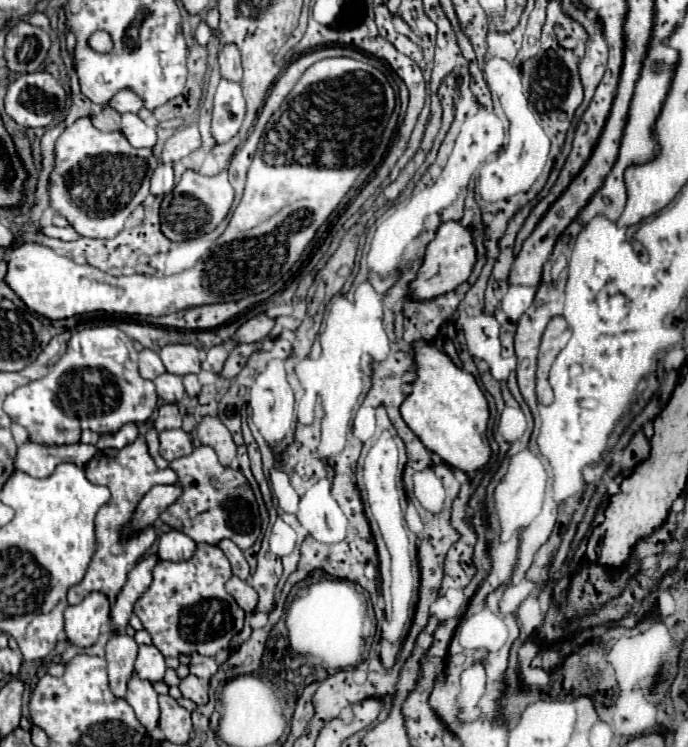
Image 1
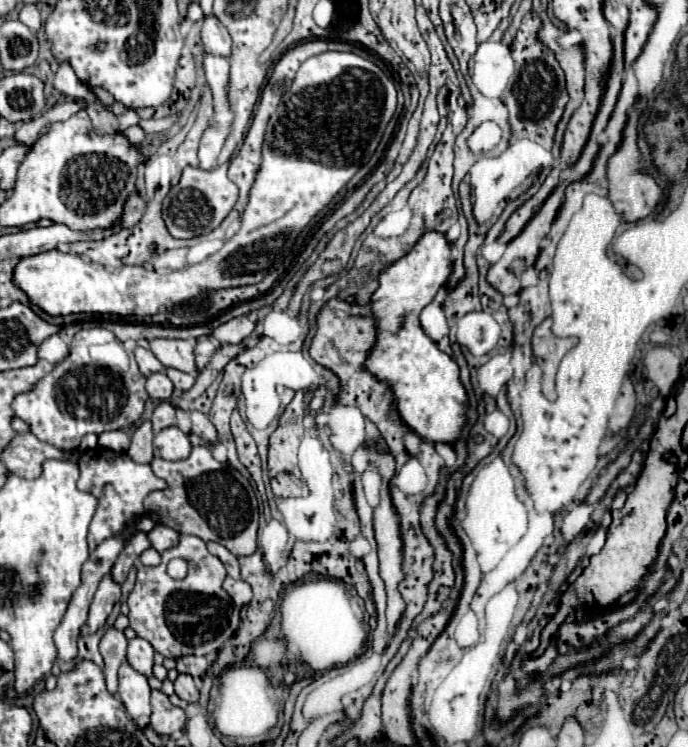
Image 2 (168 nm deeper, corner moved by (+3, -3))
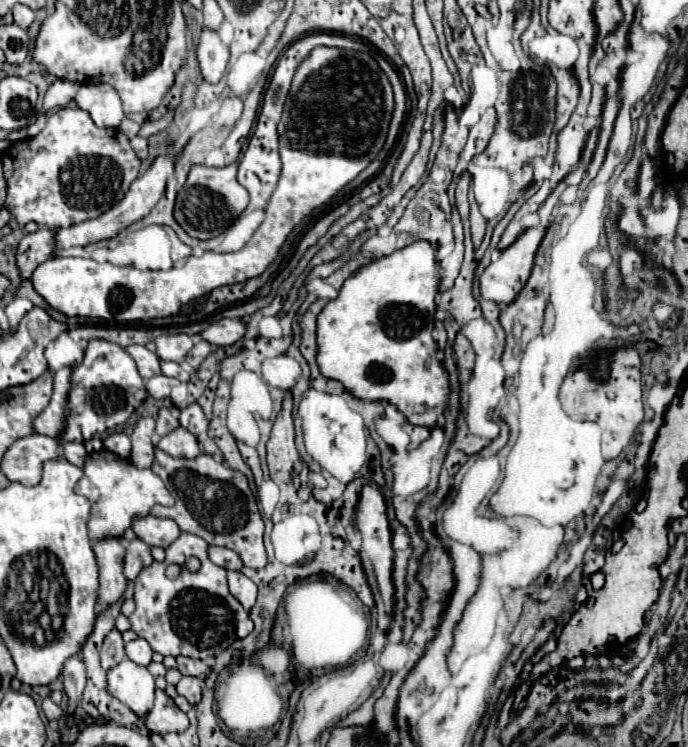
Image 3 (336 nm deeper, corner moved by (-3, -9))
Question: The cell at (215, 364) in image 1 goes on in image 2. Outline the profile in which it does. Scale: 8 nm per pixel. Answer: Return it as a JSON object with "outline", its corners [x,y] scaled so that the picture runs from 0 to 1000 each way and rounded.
{"outline":[[[301,451],[286,454],[286,465],[283,465],[286,494],[298,494],[301,491],[301,483],[307,483],[307,478],[313,475],[313,470],[315,470],[315,465]]]}

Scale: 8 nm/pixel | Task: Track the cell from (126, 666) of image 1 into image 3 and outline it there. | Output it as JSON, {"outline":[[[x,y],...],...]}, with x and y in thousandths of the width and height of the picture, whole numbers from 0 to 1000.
{"outline":[[[164,842],[156,853],[153,853],[153,861],[150,861],[150,869],[147,869],[147,893],[150,896],[161,896],[167,893],[173,885],[182,882],[182,869],[179,869],[179,855],[176,855],[176,847],[170,842]]]}

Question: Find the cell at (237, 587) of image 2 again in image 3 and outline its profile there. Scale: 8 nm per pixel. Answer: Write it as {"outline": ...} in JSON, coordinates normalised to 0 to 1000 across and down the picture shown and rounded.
{"outline":[[[330,764],[330,772],[336,797],[362,818],[374,802],[374,783],[365,775],[359,775],[350,764]]]}

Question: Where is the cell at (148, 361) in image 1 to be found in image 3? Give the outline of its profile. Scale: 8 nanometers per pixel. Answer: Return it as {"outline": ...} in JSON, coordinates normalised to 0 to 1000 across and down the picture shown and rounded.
{"outline":[[[188,462],[182,467],[199,486],[199,494],[205,499],[208,507],[217,507],[222,502],[234,502],[234,494],[231,494],[231,478],[219,470],[214,470],[214,465],[208,462]]]}

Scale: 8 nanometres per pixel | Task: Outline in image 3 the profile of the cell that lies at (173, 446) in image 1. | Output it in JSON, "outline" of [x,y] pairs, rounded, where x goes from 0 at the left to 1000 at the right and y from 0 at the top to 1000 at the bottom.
{"outline":[[[257,572],[257,577],[249,577],[246,582],[234,585],[228,598],[234,604],[240,604],[249,612],[272,612],[281,614],[292,606],[286,585],[281,580],[275,580],[269,572]]]}

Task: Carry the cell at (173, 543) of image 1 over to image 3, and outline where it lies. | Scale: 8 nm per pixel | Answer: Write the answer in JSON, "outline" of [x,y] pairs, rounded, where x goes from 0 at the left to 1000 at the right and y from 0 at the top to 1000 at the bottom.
{"outline":[[[222,689],[193,695],[190,705],[205,724],[211,724],[219,732],[228,730],[228,732],[237,732],[237,735],[243,735],[263,714],[251,695],[231,695],[231,692],[222,692]]]}

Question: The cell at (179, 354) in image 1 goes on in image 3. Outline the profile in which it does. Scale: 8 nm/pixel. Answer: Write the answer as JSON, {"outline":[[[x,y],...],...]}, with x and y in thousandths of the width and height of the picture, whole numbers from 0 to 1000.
{"outline":[[[257,446],[257,448],[231,448],[225,454],[228,462],[228,475],[231,481],[243,481],[243,483],[257,483],[266,486],[272,473],[281,467],[281,451],[269,448],[269,446]]]}

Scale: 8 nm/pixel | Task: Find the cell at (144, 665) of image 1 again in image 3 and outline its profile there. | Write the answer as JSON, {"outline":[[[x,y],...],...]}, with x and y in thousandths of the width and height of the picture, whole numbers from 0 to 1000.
{"outline":[[[193,855],[188,861],[182,861],[182,874],[190,885],[196,885],[199,890],[208,890],[214,893],[219,888],[219,877],[222,877],[222,869],[217,866],[217,861],[211,855]]]}

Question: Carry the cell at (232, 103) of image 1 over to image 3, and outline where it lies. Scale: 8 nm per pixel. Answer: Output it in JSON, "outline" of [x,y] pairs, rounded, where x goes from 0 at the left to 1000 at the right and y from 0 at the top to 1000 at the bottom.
{"outline":[[[307,39],[292,41],[289,60],[286,60],[286,79],[292,87],[295,103],[304,111],[315,111],[324,103],[333,82],[333,68],[318,55],[315,41],[307,41]]]}

